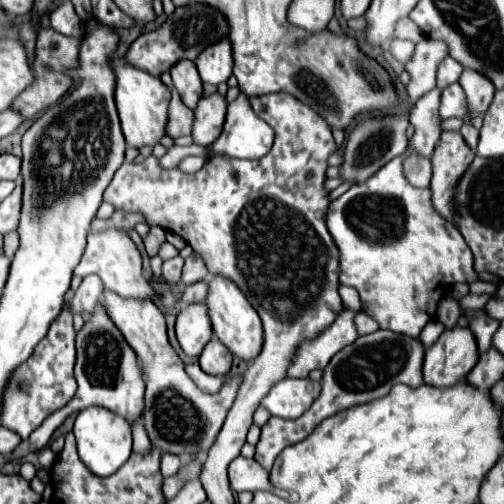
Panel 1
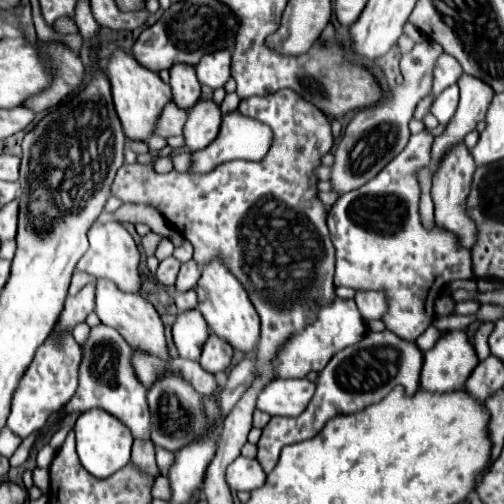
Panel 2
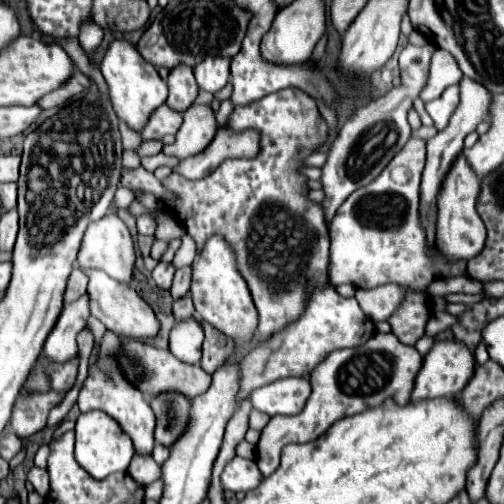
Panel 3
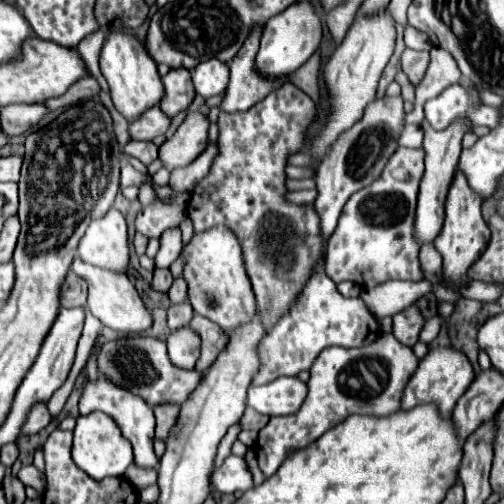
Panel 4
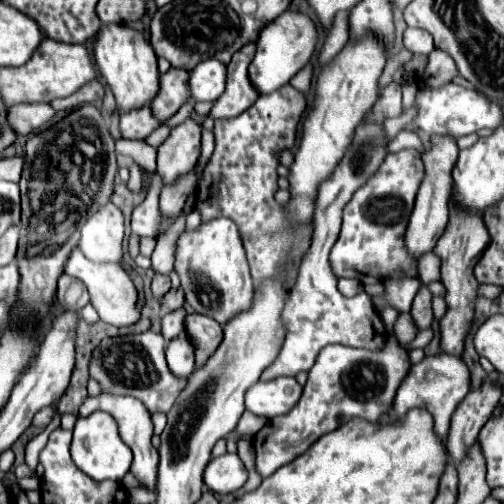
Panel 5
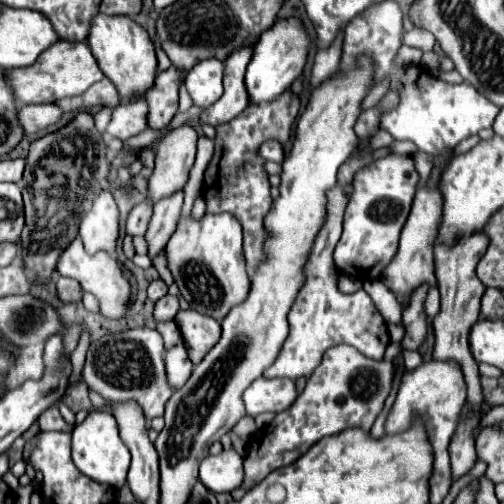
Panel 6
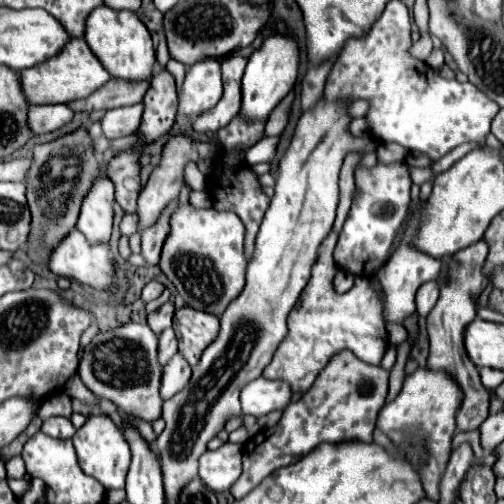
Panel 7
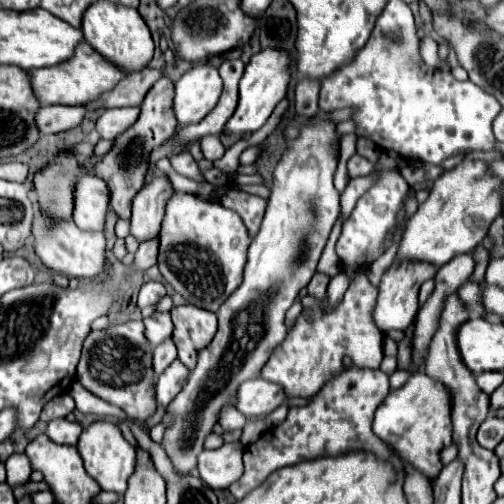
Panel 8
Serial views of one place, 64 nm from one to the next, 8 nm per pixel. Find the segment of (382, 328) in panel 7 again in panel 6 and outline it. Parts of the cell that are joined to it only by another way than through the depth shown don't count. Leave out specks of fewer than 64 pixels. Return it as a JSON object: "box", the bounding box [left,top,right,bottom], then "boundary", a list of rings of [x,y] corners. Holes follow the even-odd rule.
{"box":[264,138,390,380],"boundary":[[[368,138],[360,140],[360,146],[356,148],[358,156],[352,156],[340,166],[336,188],[328,192],[328,204],[330,204],[328,224],[324,224],[324,228],[316,234],[312,252],[308,254],[308,264],[304,264],[304,284],[300,286],[300,292],[296,294],[296,300],[288,312],[290,334],[276,362],[270,368],[266,368],[264,378],[282,378],[282,376],[292,378],[292,380],[296,380],[298,376],[308,378],[314,372],[314,368],[320,364],[322,354],[330,346],[336,346],[336,344],[354,346],[364,356],[374,358],[374,360],[380,360],[386,352],[386,346],[390,344],[386,322],[380,316],[378,308],[374,306],[372,298],[364,290],[358,290],[354,294],[342,294],[338,290],[336,286],[338,268],[334,266],[334,260],[332,260],[334,246],[338,244],[340,234],[342,234],[342,214],[348,204],[348,194],[344,190],[346,186],[352,186],[352,180],[360,168],[374,164],[374,152],[372,150],[364,152],[366,146],[368,146]]]}

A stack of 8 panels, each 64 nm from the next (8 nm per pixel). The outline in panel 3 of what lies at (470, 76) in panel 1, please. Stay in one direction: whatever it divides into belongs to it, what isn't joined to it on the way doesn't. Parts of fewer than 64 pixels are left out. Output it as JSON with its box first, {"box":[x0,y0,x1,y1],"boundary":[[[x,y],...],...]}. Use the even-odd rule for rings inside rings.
{"box":[420,76,492,226],"boundary":[[[466,76],[460,80],[460,104],[458,104],[456,112],[452,114],[448,126],[444,130],[440,130],[434,138],[430,138],[428,144],[426,144],[428,146],[428,158],[426,158],[426,168],[424,168],[424,174],[422,174],[422,194],[420,194],[422,226],[426,224],[426,220],[424,220],[426,206],[428,204],[436,204],[436,194],[438,194],[438,188],[440,188],[446,172],[450,170],[450,166],[456,160],[456,156],[462,152],[464,138],[470,132],[474,132],[476,126],[486,118],[488,108],[490,108],[490,102],[492,102],[492,94],[482,84],[476,84],[476,80],[468,80]]]}

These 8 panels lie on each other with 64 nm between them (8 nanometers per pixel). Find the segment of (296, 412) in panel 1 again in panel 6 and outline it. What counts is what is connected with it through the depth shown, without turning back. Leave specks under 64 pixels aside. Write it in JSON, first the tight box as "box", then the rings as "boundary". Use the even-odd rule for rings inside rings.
{"box":[244,378,298,416],"boundary":[[[258,378],[244,392],[246,414],[258,416],[262,412],[284,412],[298,398],[296,384],[288,378]]]}

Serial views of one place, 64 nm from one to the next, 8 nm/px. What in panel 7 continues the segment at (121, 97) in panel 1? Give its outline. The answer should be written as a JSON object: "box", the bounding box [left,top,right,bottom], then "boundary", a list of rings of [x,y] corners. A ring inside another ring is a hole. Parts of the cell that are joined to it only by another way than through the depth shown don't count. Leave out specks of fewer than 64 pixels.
{"box":[84,6,156,80],"boundary":[[[98,6],[86,20],[84,38],[90,50],[94,52],[94,56],[108,72],[112,72],[114,78],[144,80],[144,76],[152,76],[152,68],[156,64],[152,38],[134,12],[126,12],[126,10],[116,12],[108,6]]]}

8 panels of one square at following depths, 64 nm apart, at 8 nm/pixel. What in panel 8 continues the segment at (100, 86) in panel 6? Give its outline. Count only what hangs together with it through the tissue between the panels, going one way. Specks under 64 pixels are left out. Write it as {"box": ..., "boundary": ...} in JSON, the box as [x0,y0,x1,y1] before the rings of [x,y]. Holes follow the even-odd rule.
{"box":[84,68,164,112],"boundary":[[[152,68],[134,72],[134,74],[126,76],[124,80],[120,80],[120,84],[116,84],[116,88],[112,88],[112,92],[108,92],[108,96],[104,96],[104,100],[100,100],[100,104],[84,104],[84,108],[88,108],[92,112],[92,110],[100,110],[100,108],[140,106],[146,92],[162,76],[164,76],[164,72],[158,72]]]}

